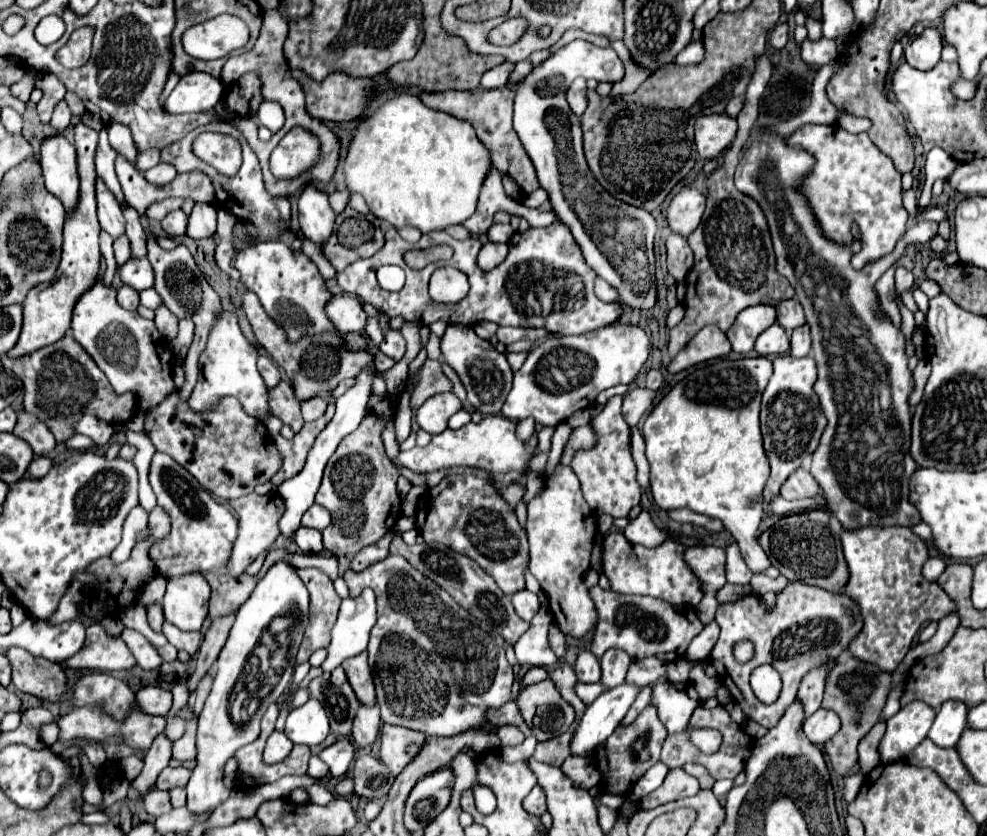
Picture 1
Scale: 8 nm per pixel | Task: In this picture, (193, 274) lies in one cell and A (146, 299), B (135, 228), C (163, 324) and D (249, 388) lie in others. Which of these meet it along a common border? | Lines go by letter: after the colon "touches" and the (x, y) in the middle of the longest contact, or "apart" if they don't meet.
A: touches (157, 293)
B: touches (146, 243)
C: touches (170, 310)
D: touches (200, 353)

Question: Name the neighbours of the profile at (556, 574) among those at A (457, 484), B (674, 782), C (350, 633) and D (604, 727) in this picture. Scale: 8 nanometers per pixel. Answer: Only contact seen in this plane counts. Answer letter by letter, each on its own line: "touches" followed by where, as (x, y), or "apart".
A: touches (528, 546)
B: apart
C: apart
D: apart

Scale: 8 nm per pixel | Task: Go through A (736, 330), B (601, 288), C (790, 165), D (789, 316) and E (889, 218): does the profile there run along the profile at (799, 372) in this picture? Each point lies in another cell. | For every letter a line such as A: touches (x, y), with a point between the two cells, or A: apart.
A: apart
B: apart
C: touches (818, 405)
D: apart
E: apart

